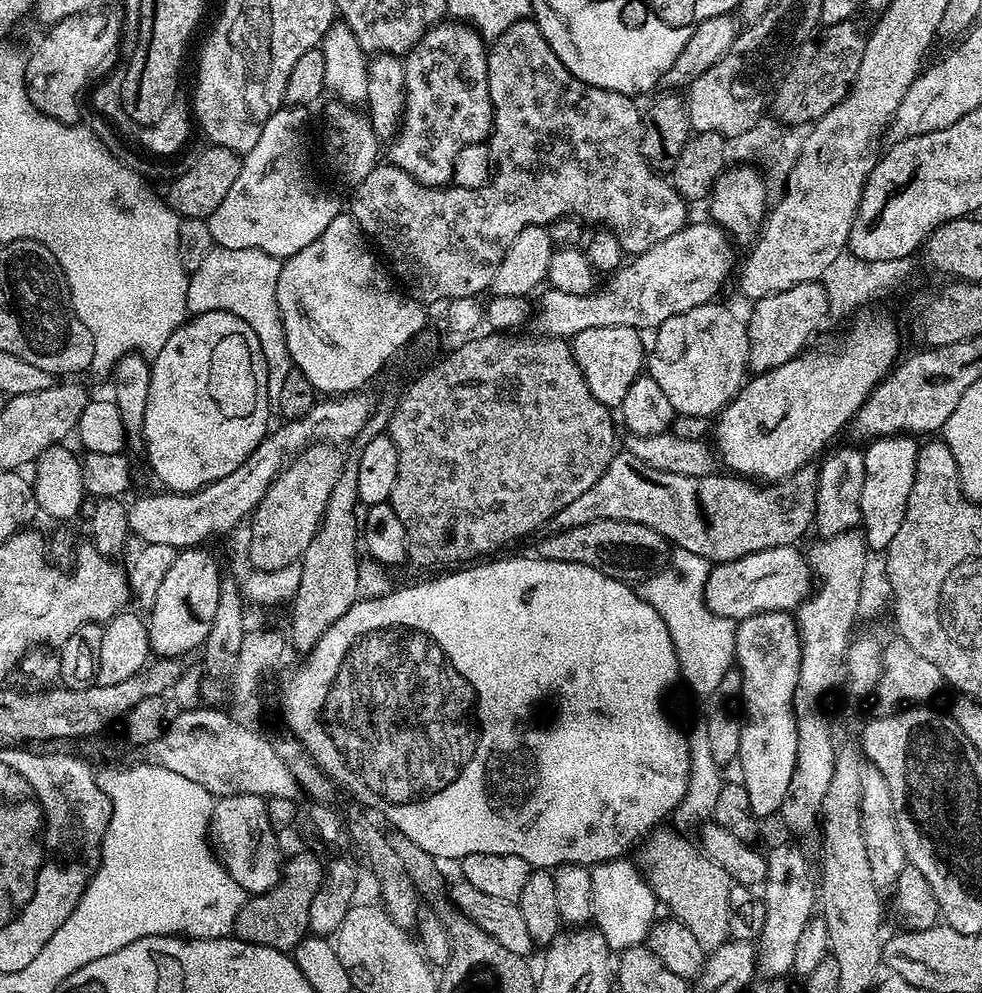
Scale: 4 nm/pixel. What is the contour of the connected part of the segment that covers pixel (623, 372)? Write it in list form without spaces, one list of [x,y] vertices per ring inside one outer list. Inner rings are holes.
[[[602,326],[594,330],[582,330],[582,334],[571,337],[572,353],[586,378],[586,386],[590,386],[590,394],[598,398],[607,408],[619,409],[620,403],[626,398],[626,390],[642,375],[646,364],[646,342],[639,331],[630,326]]]

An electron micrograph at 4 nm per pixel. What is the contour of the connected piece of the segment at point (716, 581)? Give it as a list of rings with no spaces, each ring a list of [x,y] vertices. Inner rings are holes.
[[[778,546],[774,550],[762,550],[758,554],[746,554],[746,558],[731,560],[725,564],[715,565],[709,571],[708,581],[704,587],[704,601],[708,609],[722,618],[742,621],[759,612],[791,613],[800,607],[800,603],[814,591],[812,567],[808,565],[807,555],[796,546]]]

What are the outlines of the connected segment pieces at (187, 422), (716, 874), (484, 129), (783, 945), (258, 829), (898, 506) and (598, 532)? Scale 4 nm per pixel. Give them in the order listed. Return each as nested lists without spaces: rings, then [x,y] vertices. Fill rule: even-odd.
[[[201,312],[185,319],[180,328],[174,330],[174,334],[170,334],[170,338],[166,338],[166,346],[162,346],[162,350],[158,350],[158,354],[151,361],[151,366],[150,398],[146,398],[146,418],[144,419],[144,448],[146,453],[148,452],[148,464],[152,467],[153,474],[164,483],[161,485],[169,492],[190,493],[198,491],[199,488],[205,488],[207,484],[213,484],[216,480],[226,478],[226,474],[234,474],[234,470],[238,470],[238,466],[242,466],[242,462],[246,462],[246,458],[250,458],[250,454],[264,441],[270,431],[270,423],[268,424],[268,407],[270,408],[268,371],[262,354],[262,346],[254,334],[254,330],[250,330],[250,326],[246,326],[246,322],[242,322],[242,318],[229,312]]]
[[[661,826],[643,841],[639,849],[638,868],[652,887],[653,894],[661,905],[669,908],[671,915],[698,938],[705,950],[721,948],[729,939],[730,898],[734,882],[722,866],[718,866],[695,843],[692,844],[679,831],[671,832]]]
[[[452,18],[433,23],[424,34],[425,36],[409,50],[408,56],[403,57],[406,74],[404,114],[400,117],[399,130],[390,141],[392,147],[390,160],[420,184],[425,184],[428,188],[443,188],[452,184],[454,164],[458,162],[462,150],[471,144],[485,143],[492,134],[488,48],[484,37],[471,24],[457,22]]]
[[[780,844],[773,852],[767,853],[768,877],[762,885],[762,899],[766,906],[766,922],[760,930],[758,937],[758,951],[756,954],[756,966],[759,975],[764,976],[788,976],[792,971],[794,962],[794,948],[801,937],[809,919],[818,908],[818,880],[814,875],[814,864],[808,861],[808,856],[800,848],[792,844]]]
[[[226,796],[214,804],[214,840],[218,845],[222,863],[230,878],[244,888],[245,893],[255,894],[270,890],[280,881],[281,865],[268,864],[272,856],[265,847],[264,831],[268,823],[268,800],[262,796]]]
[[[911,435],[882,436],[871,441],[869,448],[863,449],[864,481],[862,482],[862,510],[860,511],[860,528],[864,543],[873,553],[883,553],[894,542],[898,530],[902,527],[902,518],[906,518],[906,506],[910,502],[910,490],[914,486],[916,473],[916,453],[918,444]]]
[[[595,520],[582,526],[574,526],[570,530],[549,531],[547,535],[541,535],[541,540],[534,548],[535,555],[541,560],[594,566],[594,570],[602,570],[602,574],[615,580],[643,582],[649,576],[655,576],[670,560],[670,545],[664,536],[638,522]]]

